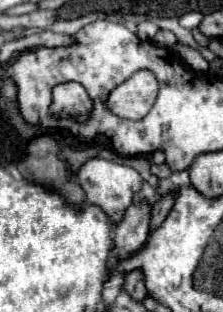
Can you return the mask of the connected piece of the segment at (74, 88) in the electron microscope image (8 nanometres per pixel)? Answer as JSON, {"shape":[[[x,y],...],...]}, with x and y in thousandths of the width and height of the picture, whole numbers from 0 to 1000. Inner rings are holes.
{"shape":[[[309,260],[238,279],[238,324],[220,362],[247,381],[327,381],[345,394],[381,394],[399,388],[408,356],[417,356],[417,324],[363,266]]]}

